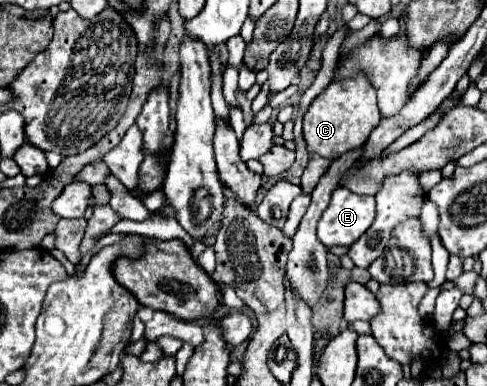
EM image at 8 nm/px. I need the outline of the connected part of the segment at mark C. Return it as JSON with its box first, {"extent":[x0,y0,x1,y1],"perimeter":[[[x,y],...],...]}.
{"extent":[304,75,380,161],"perimeter":[[[364,75],[354,79],[332,81],[308,107],[304,115],[304,141],[310,155],[320,155],[334,161],[346,151],[358,149],[364,145],[372,129],[378,125],[380,115],[376,107],[376,91]]]}

